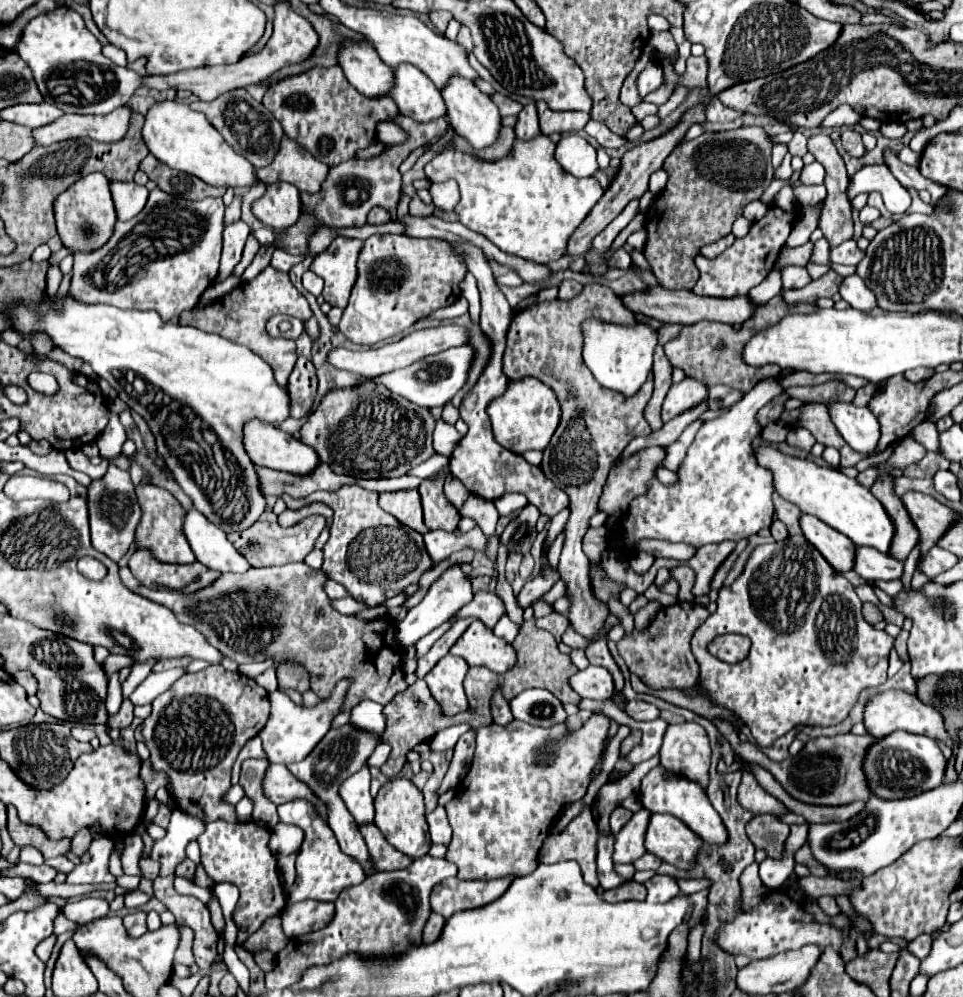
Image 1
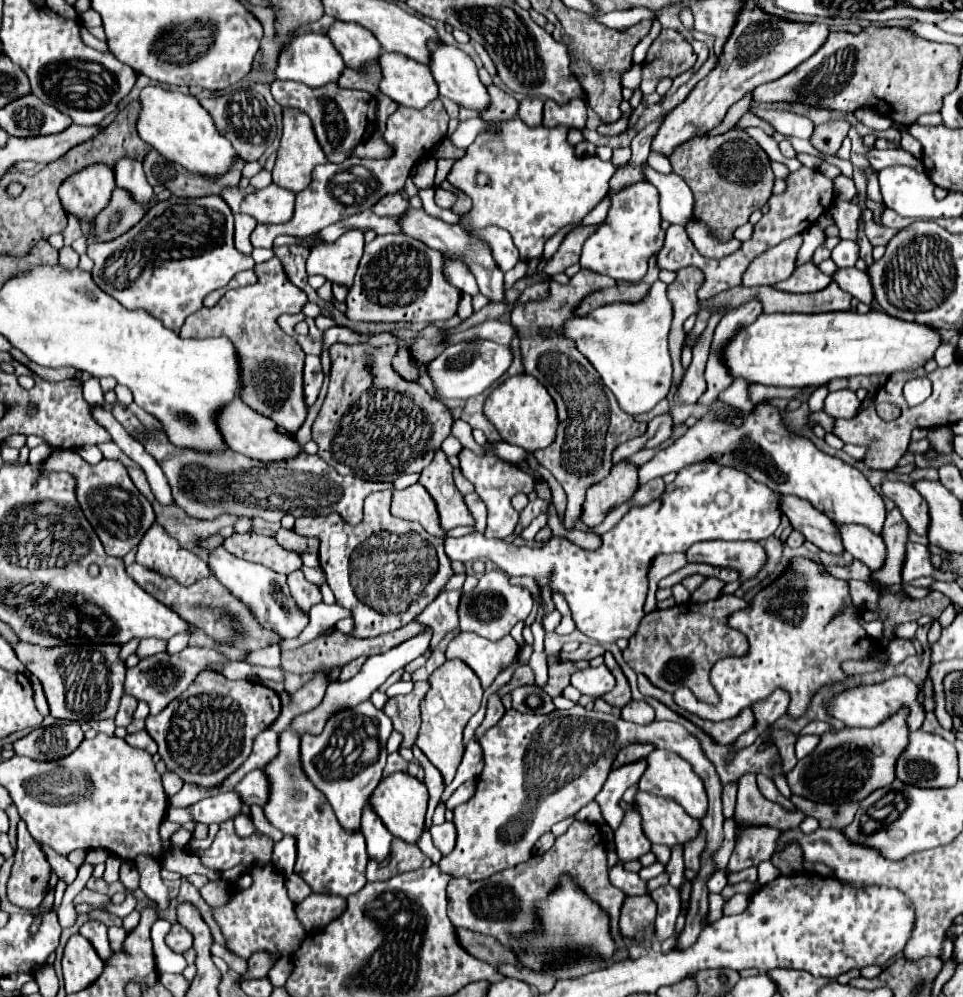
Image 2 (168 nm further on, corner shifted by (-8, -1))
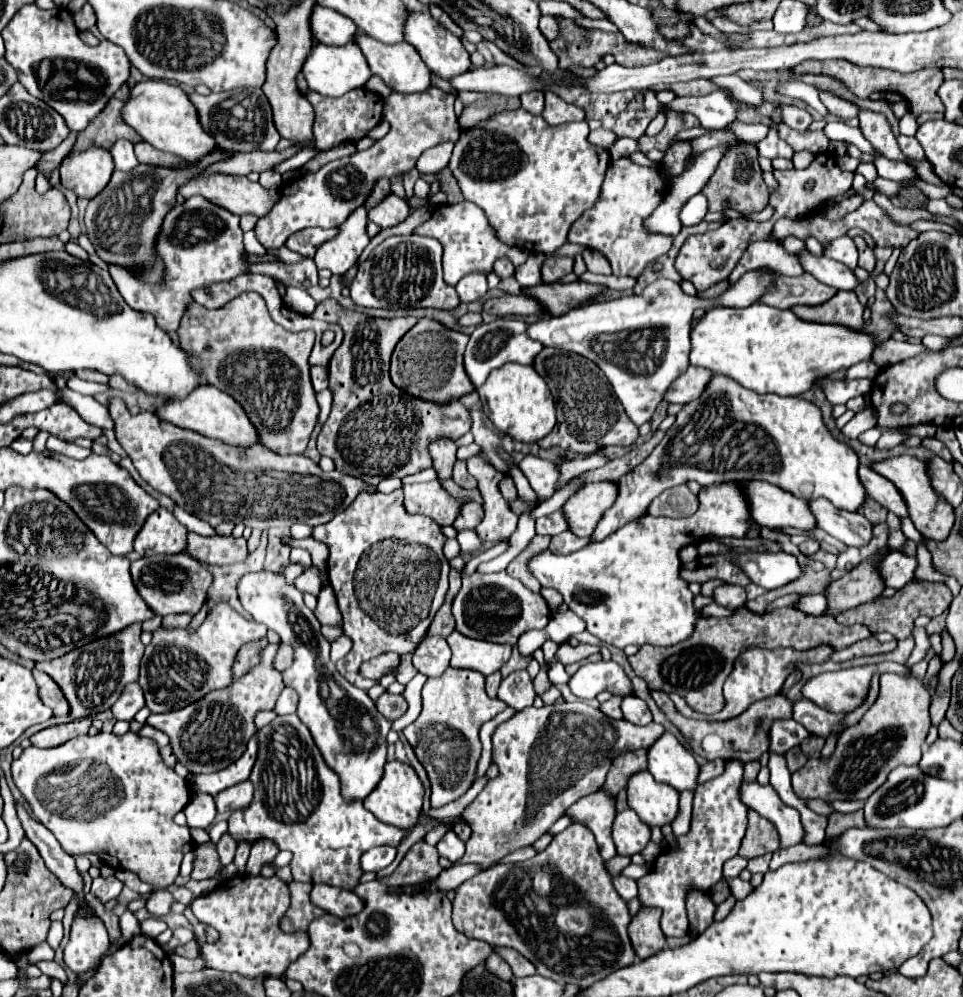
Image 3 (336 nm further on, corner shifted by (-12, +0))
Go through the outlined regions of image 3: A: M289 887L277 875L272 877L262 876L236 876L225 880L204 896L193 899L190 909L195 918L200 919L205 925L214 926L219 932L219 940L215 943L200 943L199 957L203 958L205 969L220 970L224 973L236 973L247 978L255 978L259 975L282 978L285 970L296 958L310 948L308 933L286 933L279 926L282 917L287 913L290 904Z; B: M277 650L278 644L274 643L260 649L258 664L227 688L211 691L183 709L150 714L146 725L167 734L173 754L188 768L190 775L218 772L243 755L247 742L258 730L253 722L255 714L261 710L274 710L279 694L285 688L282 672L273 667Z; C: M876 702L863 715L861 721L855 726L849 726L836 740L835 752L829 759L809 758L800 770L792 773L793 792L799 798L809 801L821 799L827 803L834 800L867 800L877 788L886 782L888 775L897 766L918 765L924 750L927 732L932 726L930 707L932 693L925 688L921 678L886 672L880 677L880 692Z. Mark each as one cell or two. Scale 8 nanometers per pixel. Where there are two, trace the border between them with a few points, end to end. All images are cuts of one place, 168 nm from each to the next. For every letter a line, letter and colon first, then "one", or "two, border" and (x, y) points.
A: one
B: one
C: one

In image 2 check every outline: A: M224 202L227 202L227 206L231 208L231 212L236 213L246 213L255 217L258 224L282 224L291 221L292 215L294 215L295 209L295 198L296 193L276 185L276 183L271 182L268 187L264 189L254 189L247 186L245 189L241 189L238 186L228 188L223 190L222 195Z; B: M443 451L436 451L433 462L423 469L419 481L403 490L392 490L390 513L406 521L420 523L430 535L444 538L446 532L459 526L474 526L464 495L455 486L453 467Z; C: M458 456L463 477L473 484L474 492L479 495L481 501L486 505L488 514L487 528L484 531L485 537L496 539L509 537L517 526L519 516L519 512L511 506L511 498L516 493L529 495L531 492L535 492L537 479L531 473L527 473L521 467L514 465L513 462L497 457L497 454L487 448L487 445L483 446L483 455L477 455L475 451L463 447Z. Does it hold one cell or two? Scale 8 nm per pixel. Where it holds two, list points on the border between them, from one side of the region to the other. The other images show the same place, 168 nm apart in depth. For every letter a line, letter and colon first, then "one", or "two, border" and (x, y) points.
A: one
B: two, border (417, 482), (428, 492), (435, 503), (440, 526), (446, 531)
C: one

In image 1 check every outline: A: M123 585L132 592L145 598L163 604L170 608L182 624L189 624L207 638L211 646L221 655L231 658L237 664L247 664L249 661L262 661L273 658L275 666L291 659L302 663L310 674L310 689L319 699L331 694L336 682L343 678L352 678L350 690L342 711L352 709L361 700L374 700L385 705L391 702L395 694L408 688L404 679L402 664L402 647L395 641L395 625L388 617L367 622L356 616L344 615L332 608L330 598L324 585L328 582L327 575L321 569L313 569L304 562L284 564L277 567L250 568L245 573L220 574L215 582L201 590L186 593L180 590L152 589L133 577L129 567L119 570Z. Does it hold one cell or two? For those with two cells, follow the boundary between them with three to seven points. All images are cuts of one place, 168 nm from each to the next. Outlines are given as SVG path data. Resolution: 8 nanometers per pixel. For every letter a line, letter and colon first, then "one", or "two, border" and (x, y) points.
A: one

